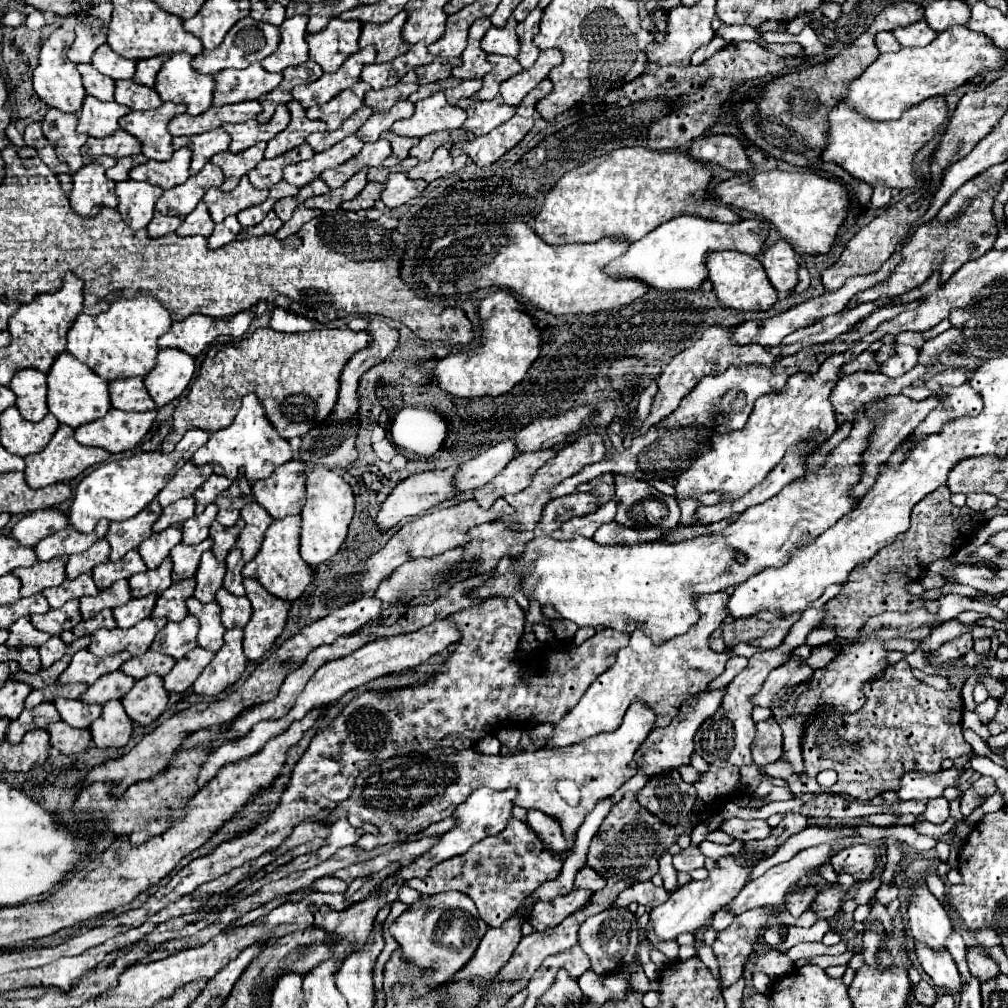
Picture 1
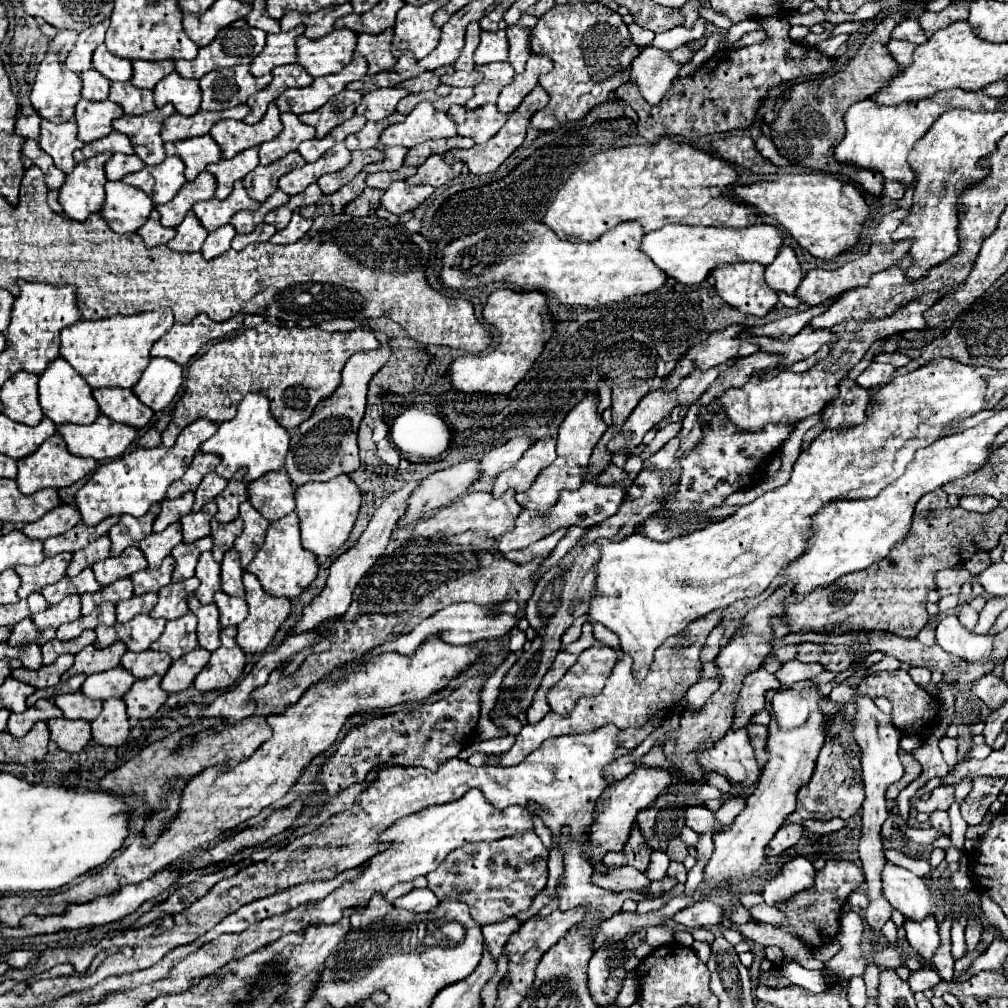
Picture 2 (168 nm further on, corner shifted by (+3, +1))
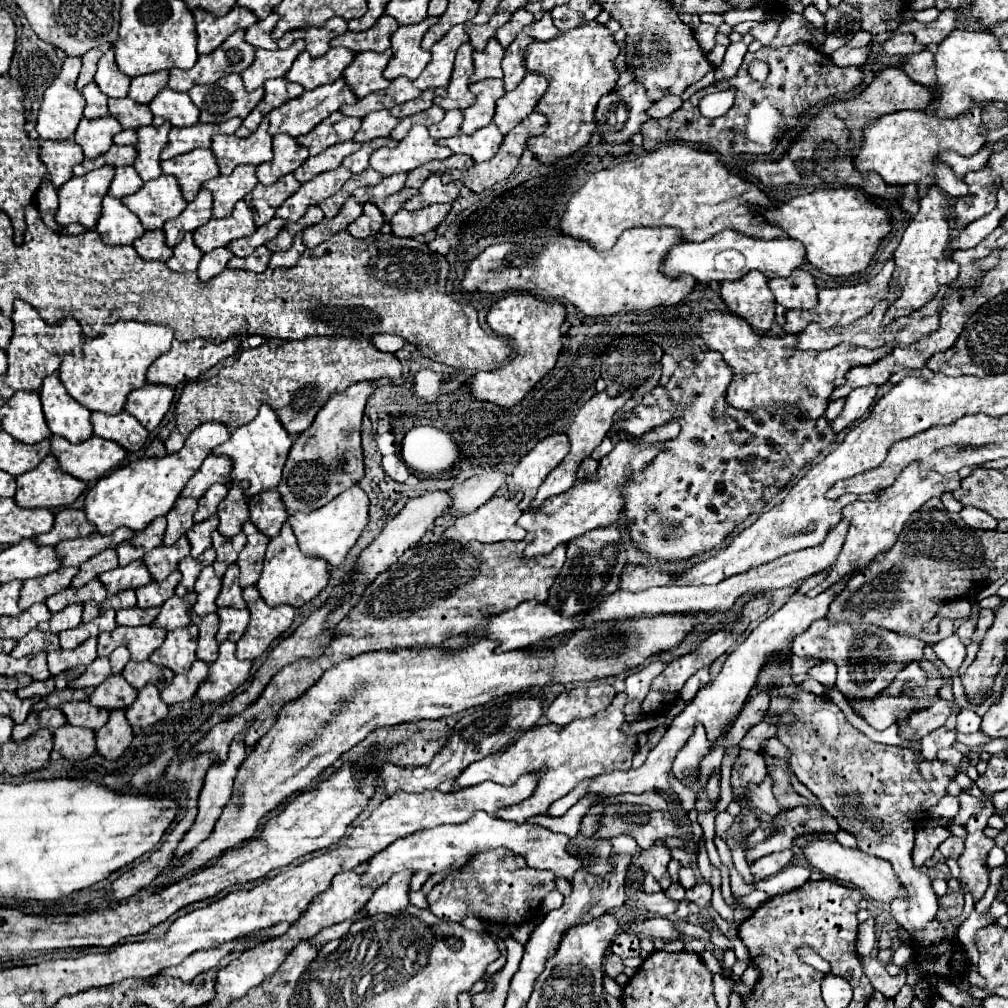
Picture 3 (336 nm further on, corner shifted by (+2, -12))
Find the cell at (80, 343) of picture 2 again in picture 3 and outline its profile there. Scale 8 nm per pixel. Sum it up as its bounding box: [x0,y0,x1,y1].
[58,321,172,415]

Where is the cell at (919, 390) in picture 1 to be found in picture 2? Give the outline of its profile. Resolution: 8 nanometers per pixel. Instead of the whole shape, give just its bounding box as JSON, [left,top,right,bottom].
[589,360,995,680]

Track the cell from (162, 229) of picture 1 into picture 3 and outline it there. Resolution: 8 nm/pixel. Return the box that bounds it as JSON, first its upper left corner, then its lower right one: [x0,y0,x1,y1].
[134,229,172,261]

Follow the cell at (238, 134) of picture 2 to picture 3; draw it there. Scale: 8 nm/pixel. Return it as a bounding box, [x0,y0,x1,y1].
[210,117,272,175]

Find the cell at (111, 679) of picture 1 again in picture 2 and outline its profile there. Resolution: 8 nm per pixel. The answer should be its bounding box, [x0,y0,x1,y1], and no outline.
[81,666,135,700]

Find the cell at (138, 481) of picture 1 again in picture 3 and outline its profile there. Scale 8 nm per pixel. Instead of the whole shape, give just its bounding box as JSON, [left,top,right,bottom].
[86,421,230,535]

